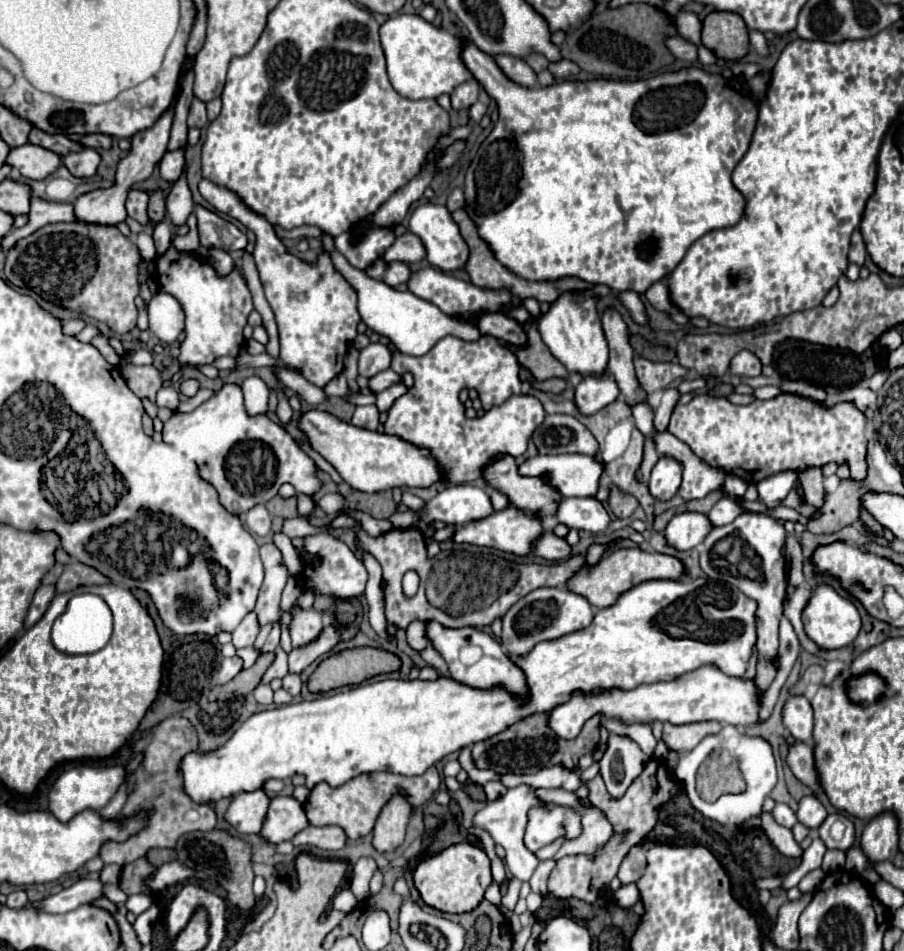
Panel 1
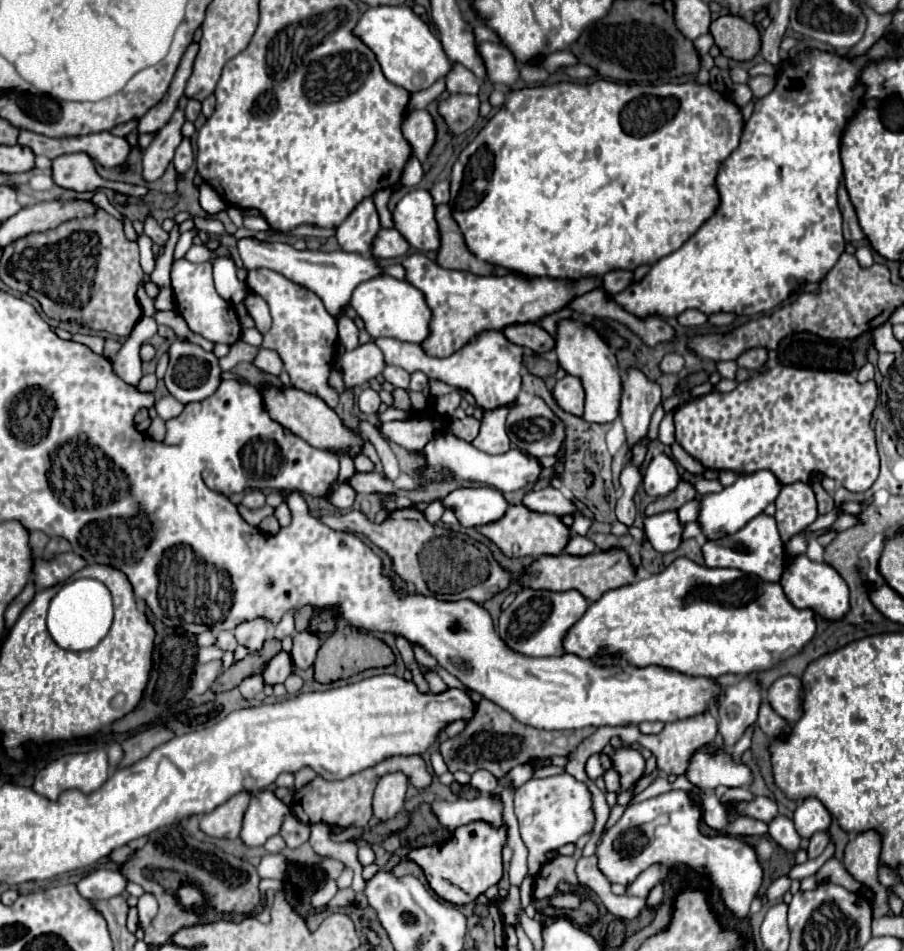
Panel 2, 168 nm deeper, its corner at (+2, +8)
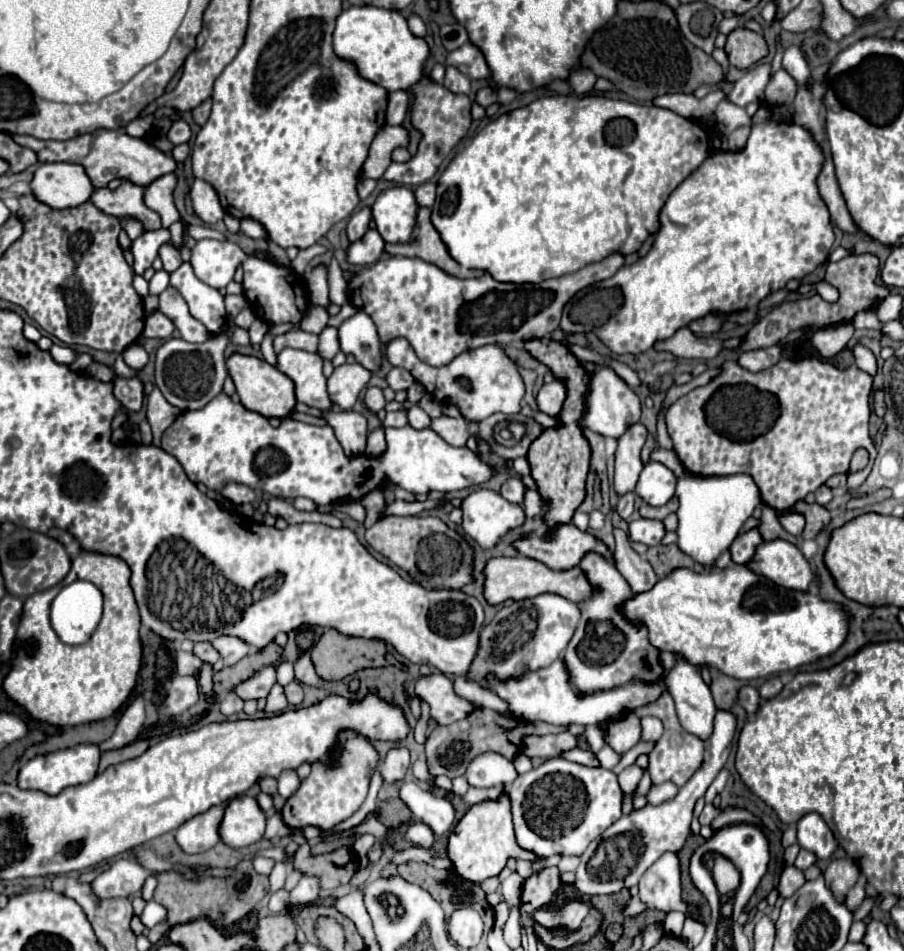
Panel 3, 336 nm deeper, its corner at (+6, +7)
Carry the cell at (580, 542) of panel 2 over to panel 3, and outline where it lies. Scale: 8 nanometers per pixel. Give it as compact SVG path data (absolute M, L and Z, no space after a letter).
M593 552L581 560L579 568L585 572L593 592L581 602L579 624L563 654L569 684L579 692L605 692L631 680L647 684L659 682L663 676L663 666L659 660L659 650L649 642L645 624L633 624L621 612L623 602L633 598L627 580L619 574L615 564L609 564L609 560Z

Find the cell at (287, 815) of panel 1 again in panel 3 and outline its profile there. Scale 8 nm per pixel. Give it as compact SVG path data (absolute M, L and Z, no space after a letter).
M243 794L233 798L219 822L219 836L231 848L255 844L263 838L265 814L261 812L255 798Z

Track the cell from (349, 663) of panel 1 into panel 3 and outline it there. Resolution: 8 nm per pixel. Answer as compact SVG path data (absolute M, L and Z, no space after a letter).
M325 630L321 638L313 644L309 650L313 666L317 674L323 680L343 680L349 674L355 674L365 668L379 668L387 664L395 664L393 654L387 652L387 646L383 640L365 640L365 638L351 638L345 634L339 634L337 630Z

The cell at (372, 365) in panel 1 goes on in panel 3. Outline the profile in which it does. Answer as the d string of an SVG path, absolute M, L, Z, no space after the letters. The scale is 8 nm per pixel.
M343 364L335 368L335 372L327 378L327 394L339 408L351 410L369 378L371 372L365 372L361 364Z

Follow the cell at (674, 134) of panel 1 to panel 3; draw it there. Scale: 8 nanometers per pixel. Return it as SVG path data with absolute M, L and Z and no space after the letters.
M551 96L539 98L529 106L513 110L509 114L491 120L473 140L471 144L457 154L437 184L437 198L431 208L431 222L439 232L447 252L453 260L463 268L479 268L489 272L497 282L513 282L513 284L537 284L547 278L565 276L569 272L577 272L589 264L589 260L601 260L601 256L609 256L609 252L635 252L647 238L647 234L657 232L659 228L659 210L663 208L669 190L675 190L693 170L701 166L701 162L709 156L707 142L715 136L717 128L705 128L701 122L691 122L683 116L677 116L671 110L633 104L625 100L611 100L603 96L589 96L589 98L575 98L575 96Z

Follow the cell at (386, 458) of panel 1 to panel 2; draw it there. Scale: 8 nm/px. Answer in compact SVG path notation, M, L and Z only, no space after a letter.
M289 387L283 391L271 389L271 391L263 393L263 403L265 403L265 409L273 415L273 419L277 419L285 429L289 429L295 435L299 435L301 439L305 439L309 445L313 445L317 449L331 451L331 453L349 455L351 459L355 459L357 455L363 453L365 439L357 431L347 427L343 423L343 419L335 413L335 409L331 409L317 395L309 395L309 393L295 389L295 387Z

